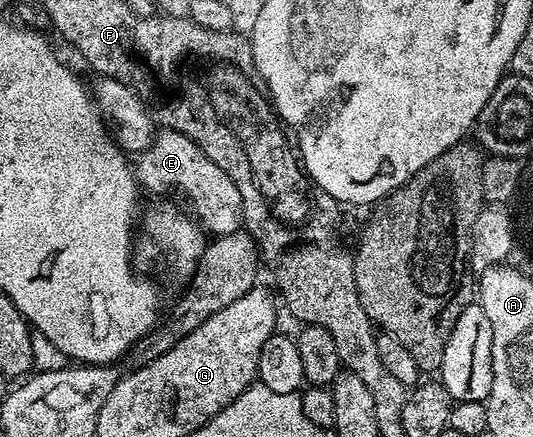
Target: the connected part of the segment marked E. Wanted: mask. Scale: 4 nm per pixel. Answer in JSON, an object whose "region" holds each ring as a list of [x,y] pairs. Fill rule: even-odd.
{"region":[[[173,130],[159,131],[149,146],[137,153],[136,175],[145,191],[147,188],[150,192],[166,192],[171,188],[179,192],[190,203],[188,208],[194,219],[211,237],[230,235],[243,227],[244,209],[236,182],[232,182],[232,178],[228,178],[228,174],[200,150],[200,146],[184,134]]]}

